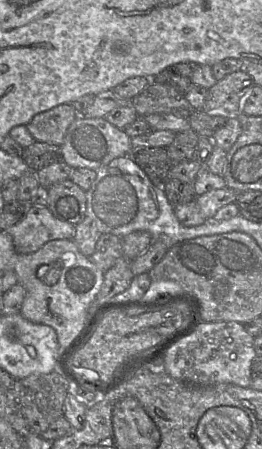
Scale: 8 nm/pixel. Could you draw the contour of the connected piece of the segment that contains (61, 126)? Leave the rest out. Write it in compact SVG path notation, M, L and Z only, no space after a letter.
M69 103L57 105L36 114L26 128L37 142L61 146L67 129L77 118L77 113Z

